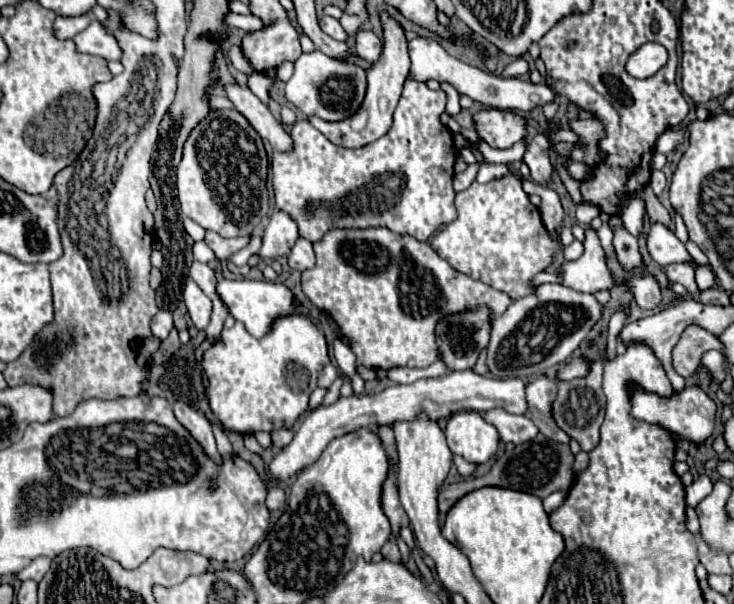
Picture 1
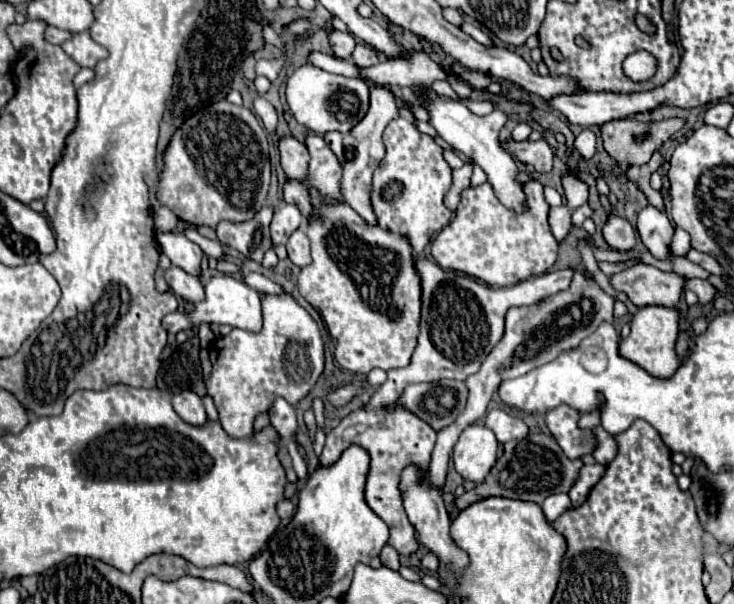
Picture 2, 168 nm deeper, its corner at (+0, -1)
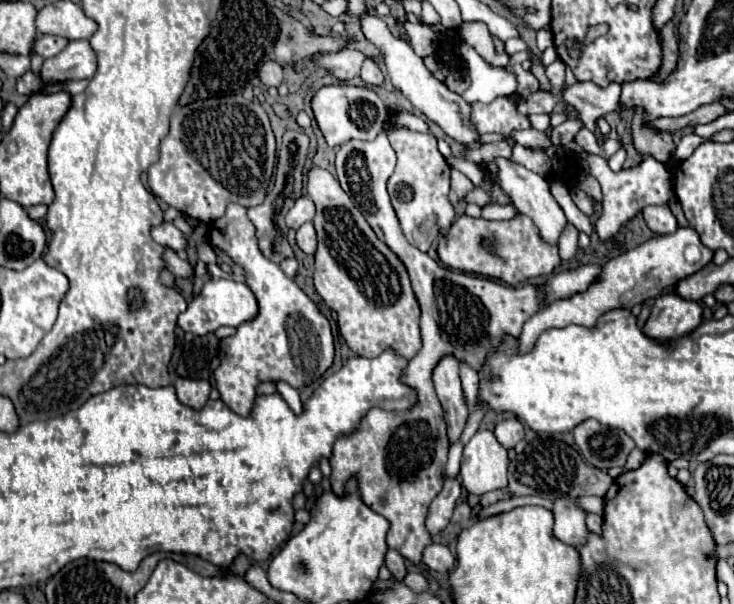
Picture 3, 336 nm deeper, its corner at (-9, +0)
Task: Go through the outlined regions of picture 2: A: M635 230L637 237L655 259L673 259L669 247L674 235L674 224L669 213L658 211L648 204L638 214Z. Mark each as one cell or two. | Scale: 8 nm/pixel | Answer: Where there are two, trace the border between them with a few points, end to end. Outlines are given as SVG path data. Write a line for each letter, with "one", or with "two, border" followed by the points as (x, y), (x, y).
A: one

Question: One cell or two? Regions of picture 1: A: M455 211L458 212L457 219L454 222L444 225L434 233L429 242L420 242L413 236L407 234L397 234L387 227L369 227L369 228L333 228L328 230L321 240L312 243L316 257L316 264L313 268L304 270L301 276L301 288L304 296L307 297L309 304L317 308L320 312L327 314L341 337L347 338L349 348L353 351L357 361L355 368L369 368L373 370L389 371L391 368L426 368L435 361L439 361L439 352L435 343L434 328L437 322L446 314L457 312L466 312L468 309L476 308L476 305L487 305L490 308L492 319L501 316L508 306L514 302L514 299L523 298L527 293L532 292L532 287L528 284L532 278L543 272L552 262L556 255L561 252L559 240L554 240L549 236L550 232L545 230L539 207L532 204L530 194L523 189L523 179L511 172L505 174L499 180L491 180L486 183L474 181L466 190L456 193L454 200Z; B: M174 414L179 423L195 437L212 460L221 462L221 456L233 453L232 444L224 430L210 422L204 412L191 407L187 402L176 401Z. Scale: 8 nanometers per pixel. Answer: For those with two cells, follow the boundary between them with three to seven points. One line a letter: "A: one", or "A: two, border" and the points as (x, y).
A: two, border (429, 242), (456, 271), (506, 291), (514, 298)
B: two, border (212, 423), (210, 427), (216, 450), (220, 456)

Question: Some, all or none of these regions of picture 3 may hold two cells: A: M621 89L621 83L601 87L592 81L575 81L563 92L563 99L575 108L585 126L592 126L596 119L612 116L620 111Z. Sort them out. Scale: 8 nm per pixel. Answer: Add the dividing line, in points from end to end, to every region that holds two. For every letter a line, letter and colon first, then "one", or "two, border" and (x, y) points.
A: one

